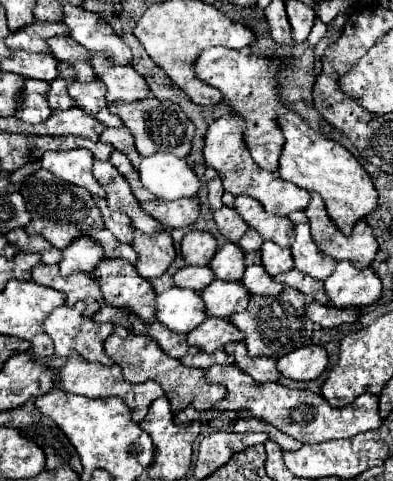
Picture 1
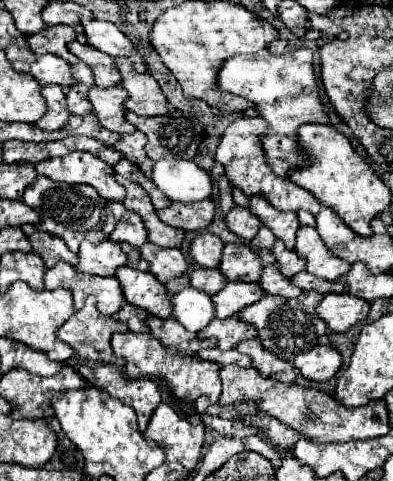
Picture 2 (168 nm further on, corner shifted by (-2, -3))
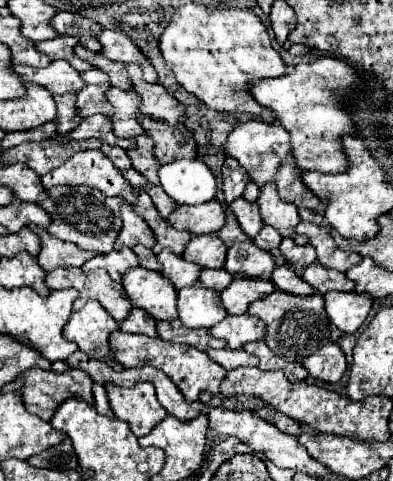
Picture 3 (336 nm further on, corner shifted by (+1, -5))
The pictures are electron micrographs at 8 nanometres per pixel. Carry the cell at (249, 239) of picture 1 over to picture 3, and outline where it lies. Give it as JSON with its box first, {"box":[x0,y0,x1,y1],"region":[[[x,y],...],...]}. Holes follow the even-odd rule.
{"box":[253,225,283,251],"region":[[[265,225],[265,227],[259,231],[259,235],[253,239],[253,243],[255,243],[259,249],[271,251],[271,249],[277,249],[277,247],[279,247],[281,239],[283,239],[283,237],[279,235],[279,231],[277,231],[277,229],[273,229],[273,227]]]}

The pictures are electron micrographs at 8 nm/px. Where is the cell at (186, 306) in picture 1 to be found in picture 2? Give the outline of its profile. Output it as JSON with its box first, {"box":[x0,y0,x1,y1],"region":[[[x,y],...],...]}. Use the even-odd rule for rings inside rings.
{"box":[172,287,214,331],"region":[[[184,287],[180,293],[172,295],[172,317],[184,325],[186,331],[202,331],[214,317],[214,307],[208,295],[198,289]]]}

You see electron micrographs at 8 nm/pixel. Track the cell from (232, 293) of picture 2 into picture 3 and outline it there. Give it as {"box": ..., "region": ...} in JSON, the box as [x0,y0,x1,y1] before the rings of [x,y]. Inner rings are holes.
{"box":[221,277,275,315],"region":[[[235,277],[235,281],[221,293],[221,299],[223,299],[227,313],[243,315],[243,313],[247,313],[247,309],[253,301],[257,301],[261,297],[265,299],[273,291],[275,291],[275,285],[271,281]]]}

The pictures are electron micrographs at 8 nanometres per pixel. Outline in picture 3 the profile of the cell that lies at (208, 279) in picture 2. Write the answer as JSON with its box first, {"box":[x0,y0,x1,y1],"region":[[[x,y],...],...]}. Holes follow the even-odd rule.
{"box":[199,269,235,291],"region":[[[203,269],[201,277],[199,277],[199,283],[203,287],[215,289],[215,291],[223,291],[233,279],[235,277],[231,273],[227,273],[225,269]]]}

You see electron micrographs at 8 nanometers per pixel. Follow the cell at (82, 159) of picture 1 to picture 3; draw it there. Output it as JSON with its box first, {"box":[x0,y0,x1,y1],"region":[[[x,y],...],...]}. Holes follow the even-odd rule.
{"box":[41,151,135,203],"region":[[[79,151],[61,167],[41,177],[43,187],[53,185],[87,185],[107,193],[109,197],[123,197],[127,203],[135,203],[135,191],[123,173],[101,151]]]}

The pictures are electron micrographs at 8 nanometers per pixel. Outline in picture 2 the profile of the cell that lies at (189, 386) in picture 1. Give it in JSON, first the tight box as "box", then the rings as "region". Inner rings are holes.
{"box":[112,333,220,403],"region":[[[116,333],[112,335],[112,349],[116,357],[122,357],[126,361],[124,371],[130,379],[140,379],[140,377],[150,377],[150,379],[164,379],[170,393],[184,401],[184,403],[194,403],[198,397],[206,395],[210,399],[210,403],[218,403],[220,399],[220,377],[218,377],[218,365],[216,363],[208,363],[202,359],[192,357],[184,357],[184,355],[170,355],[170,351],[166,351],[162,347],[162,343],[152,335],[152,333]]]}

